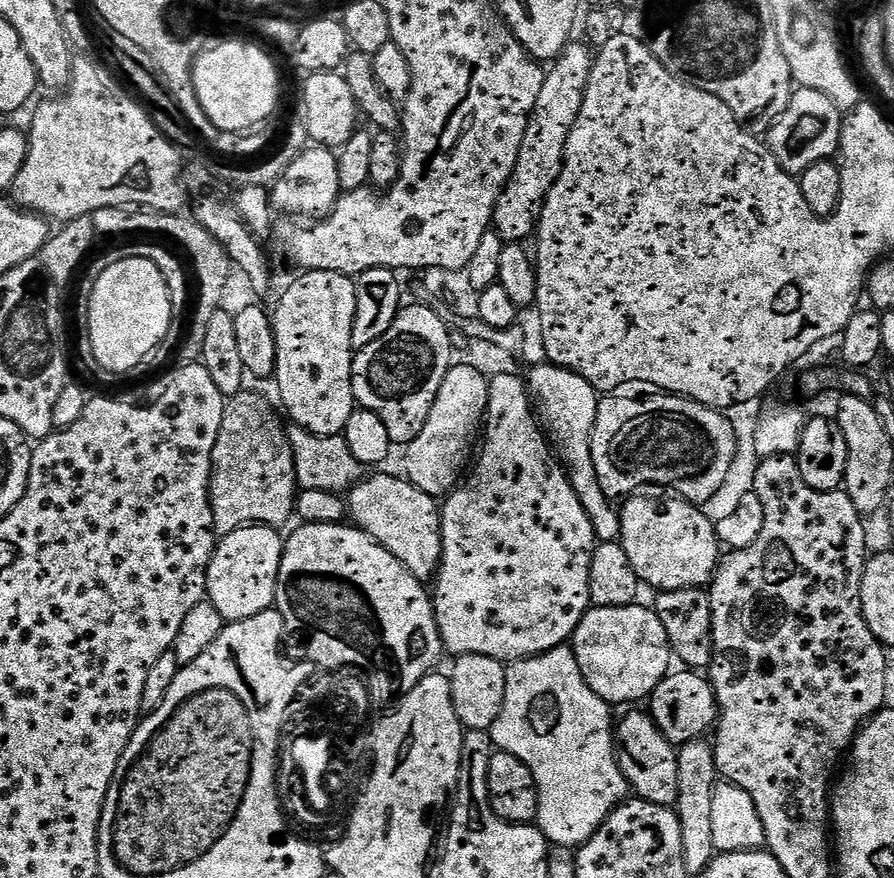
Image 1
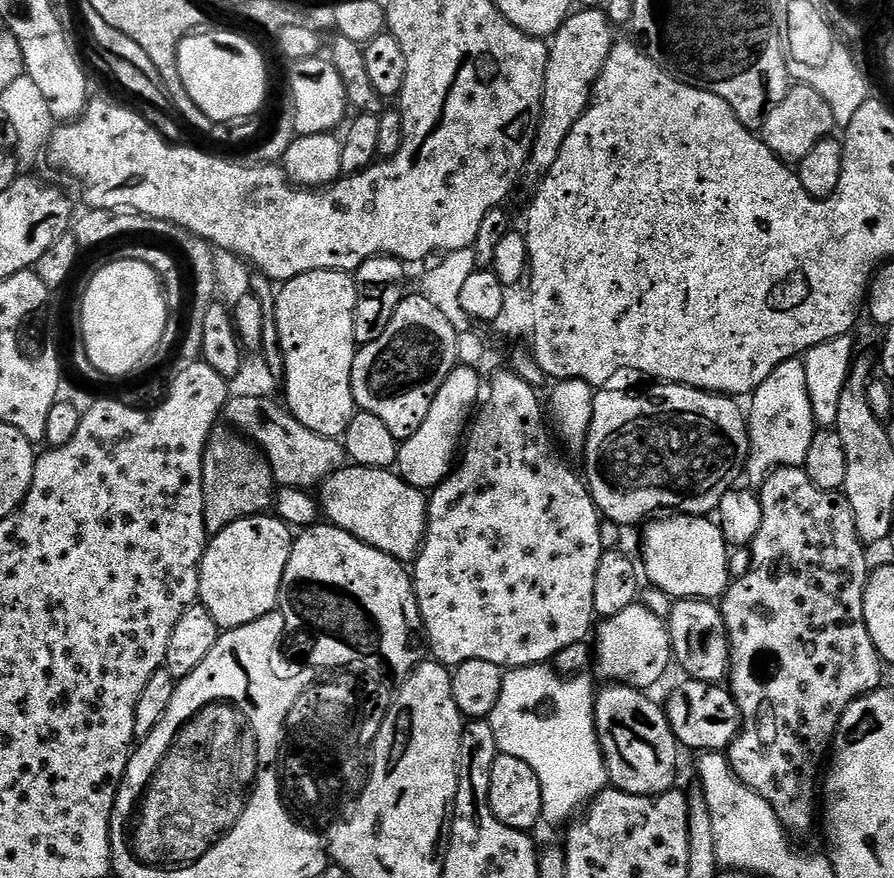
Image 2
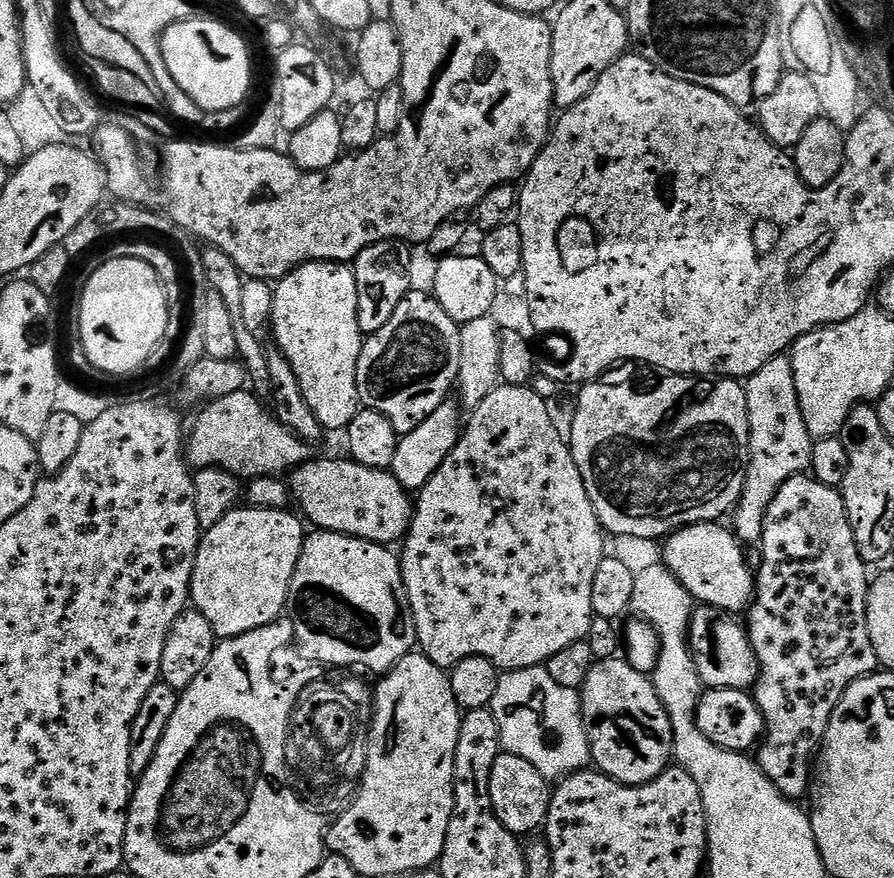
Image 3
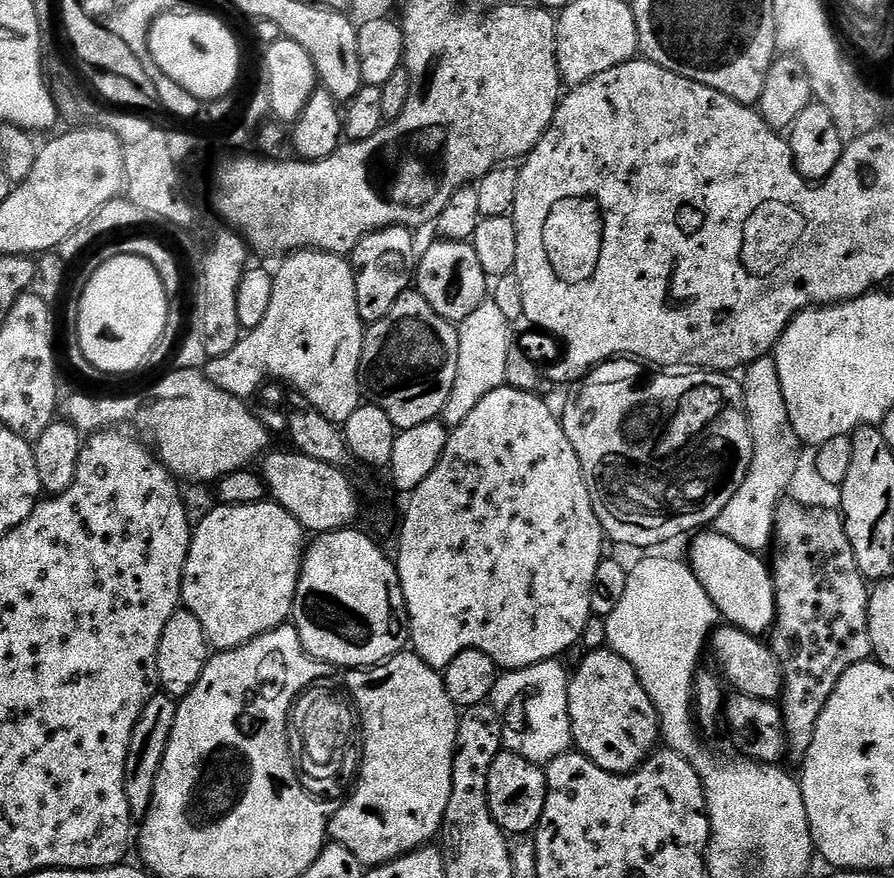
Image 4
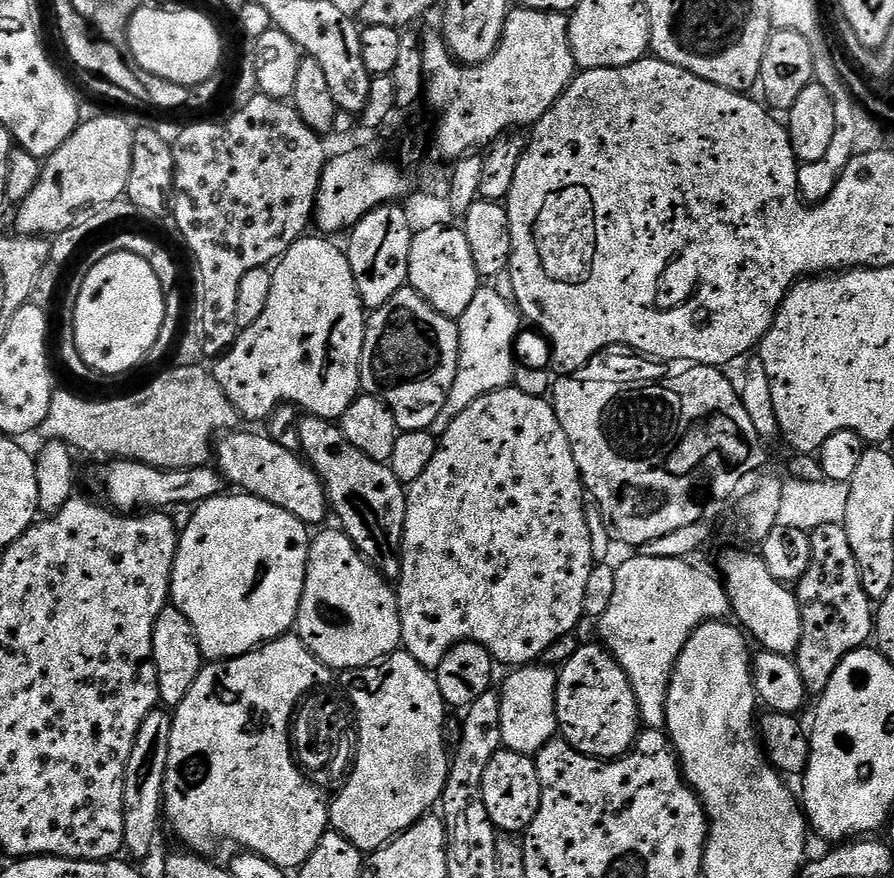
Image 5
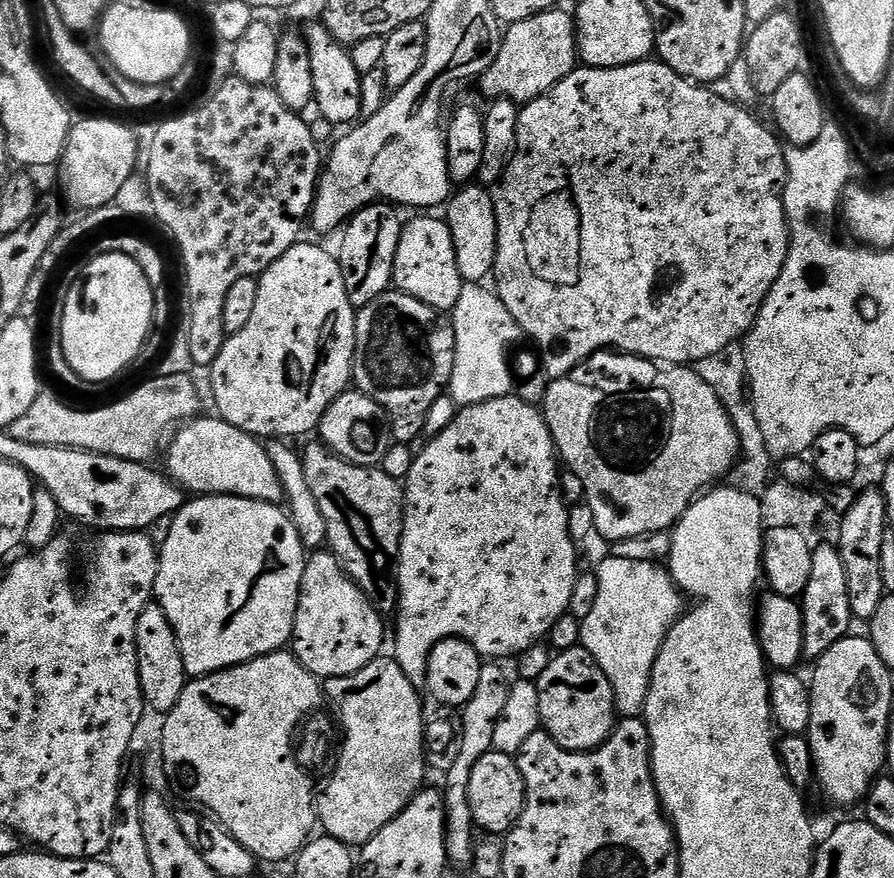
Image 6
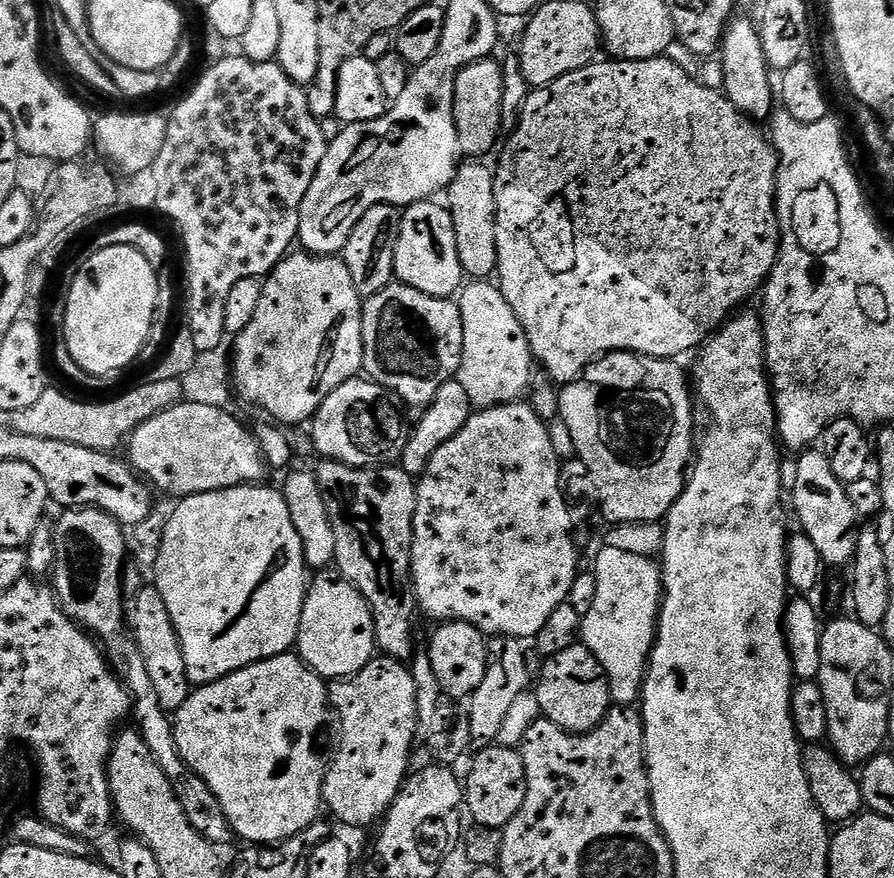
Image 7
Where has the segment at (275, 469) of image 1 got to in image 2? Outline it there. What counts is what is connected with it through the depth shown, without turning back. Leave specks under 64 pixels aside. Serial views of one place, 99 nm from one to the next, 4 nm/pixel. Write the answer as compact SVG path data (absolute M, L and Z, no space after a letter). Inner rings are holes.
M217 431L204 451L202 490L204 521L209 537L217 536L226 526L242 518L267 513L274 504L274 481L264 453L235 431Z

